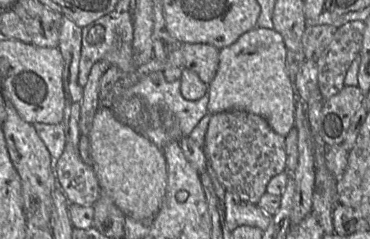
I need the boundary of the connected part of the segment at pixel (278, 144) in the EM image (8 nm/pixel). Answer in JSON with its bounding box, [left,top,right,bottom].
[203,110,286,205]

